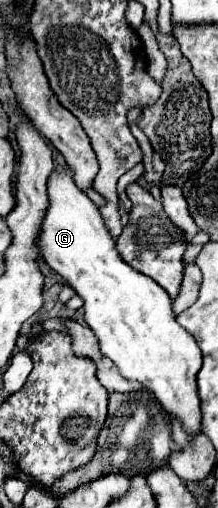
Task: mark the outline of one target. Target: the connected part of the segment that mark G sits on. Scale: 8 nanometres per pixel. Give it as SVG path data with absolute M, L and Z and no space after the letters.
M70 167L56 169L48 181L48 199L50 207L46 211L46 219L42 223L42 233L38 239L40 253L44 261L66 279L66 283L82 297L84 301L84 321L98 335L98 343L102 353L114 361L122 377L130 381L142 383L160 405L182 423L188 437L202 433L202 413L198 401L198 385L196 375L202 367L202 351L196 345L194 337L178 325L176 315L172 313L172 299L164 293L164 289L150 277L138 273L128 263L122 261L114 247L114 239L110 237L104 221L100 217L98 207L90 203L90 199L76 187L74 175Z

